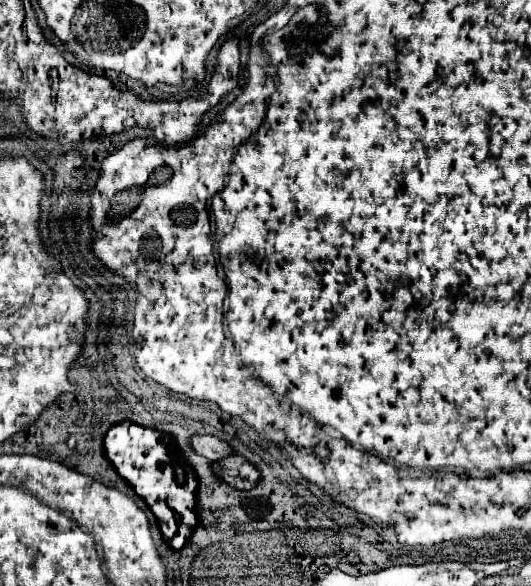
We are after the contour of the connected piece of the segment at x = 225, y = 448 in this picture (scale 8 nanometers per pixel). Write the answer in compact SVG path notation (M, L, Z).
M196 435L192 437L192 447L204 455L208 461L220 461L224 457L234 455L234 449L230 447L230 443L214 437L214 435Z

